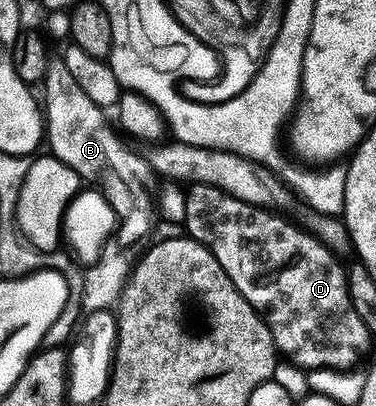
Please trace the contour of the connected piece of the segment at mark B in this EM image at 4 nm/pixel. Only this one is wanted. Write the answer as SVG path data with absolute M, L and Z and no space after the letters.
M50 55L42 87L46 98L42 109L49 151L76 171L81 181L103 193L118 219L115 242L117 240L122 246L130 246L140 241L147 234L154 215L152 196L146 188L150 171L145 157L131 152L110 130L104 122L103 109L96 106L77 85L61 55Z

